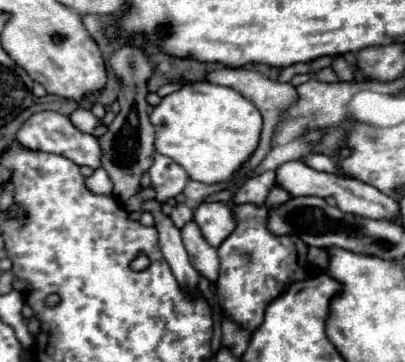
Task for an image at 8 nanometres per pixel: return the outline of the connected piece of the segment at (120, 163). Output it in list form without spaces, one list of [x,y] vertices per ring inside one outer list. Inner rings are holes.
[[[123,46],[111,56],[113,72],[123,80],[123,88],[119,90],[117,102],[119,102],[119,114],[115,114],[113,122],[107,124],[107,132],[101,134],[99,146],[101,146],[101,168],[109,174],[113,182],[113,196],[119,202],[127,202],[131,196],[135,196],[141,190],[141,176],[149,170],[153,164],[155,154],[155,128],[149,122],[147,116],[147,78],[151,76],[151,66],[145,60],[143,52],[133,46]]]

